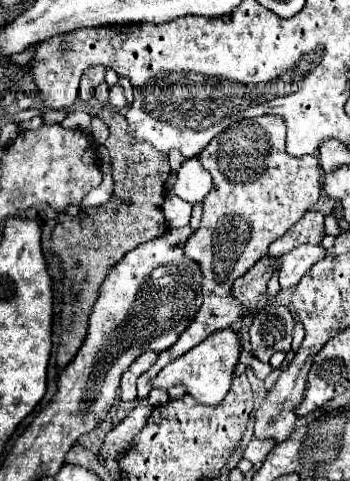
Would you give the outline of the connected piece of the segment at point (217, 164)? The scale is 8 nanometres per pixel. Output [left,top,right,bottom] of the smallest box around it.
[137,115,321,395]

